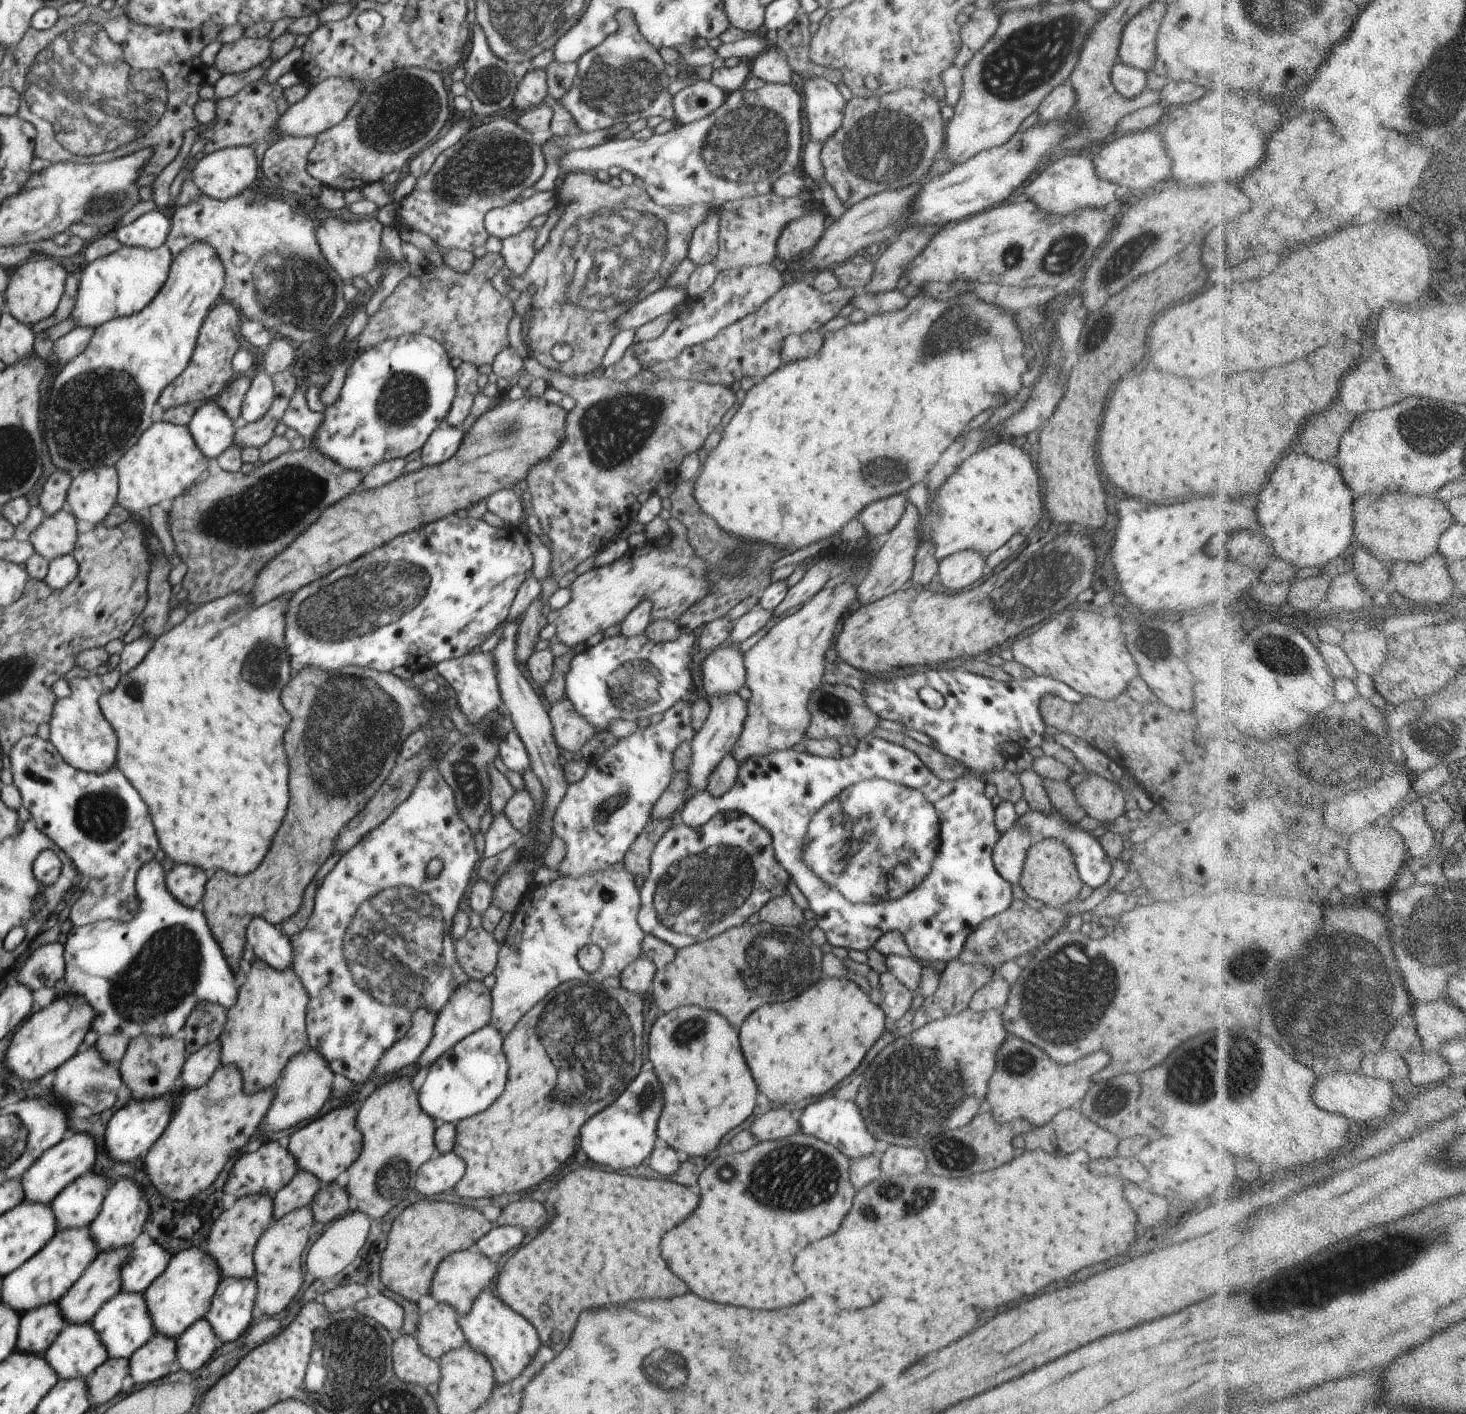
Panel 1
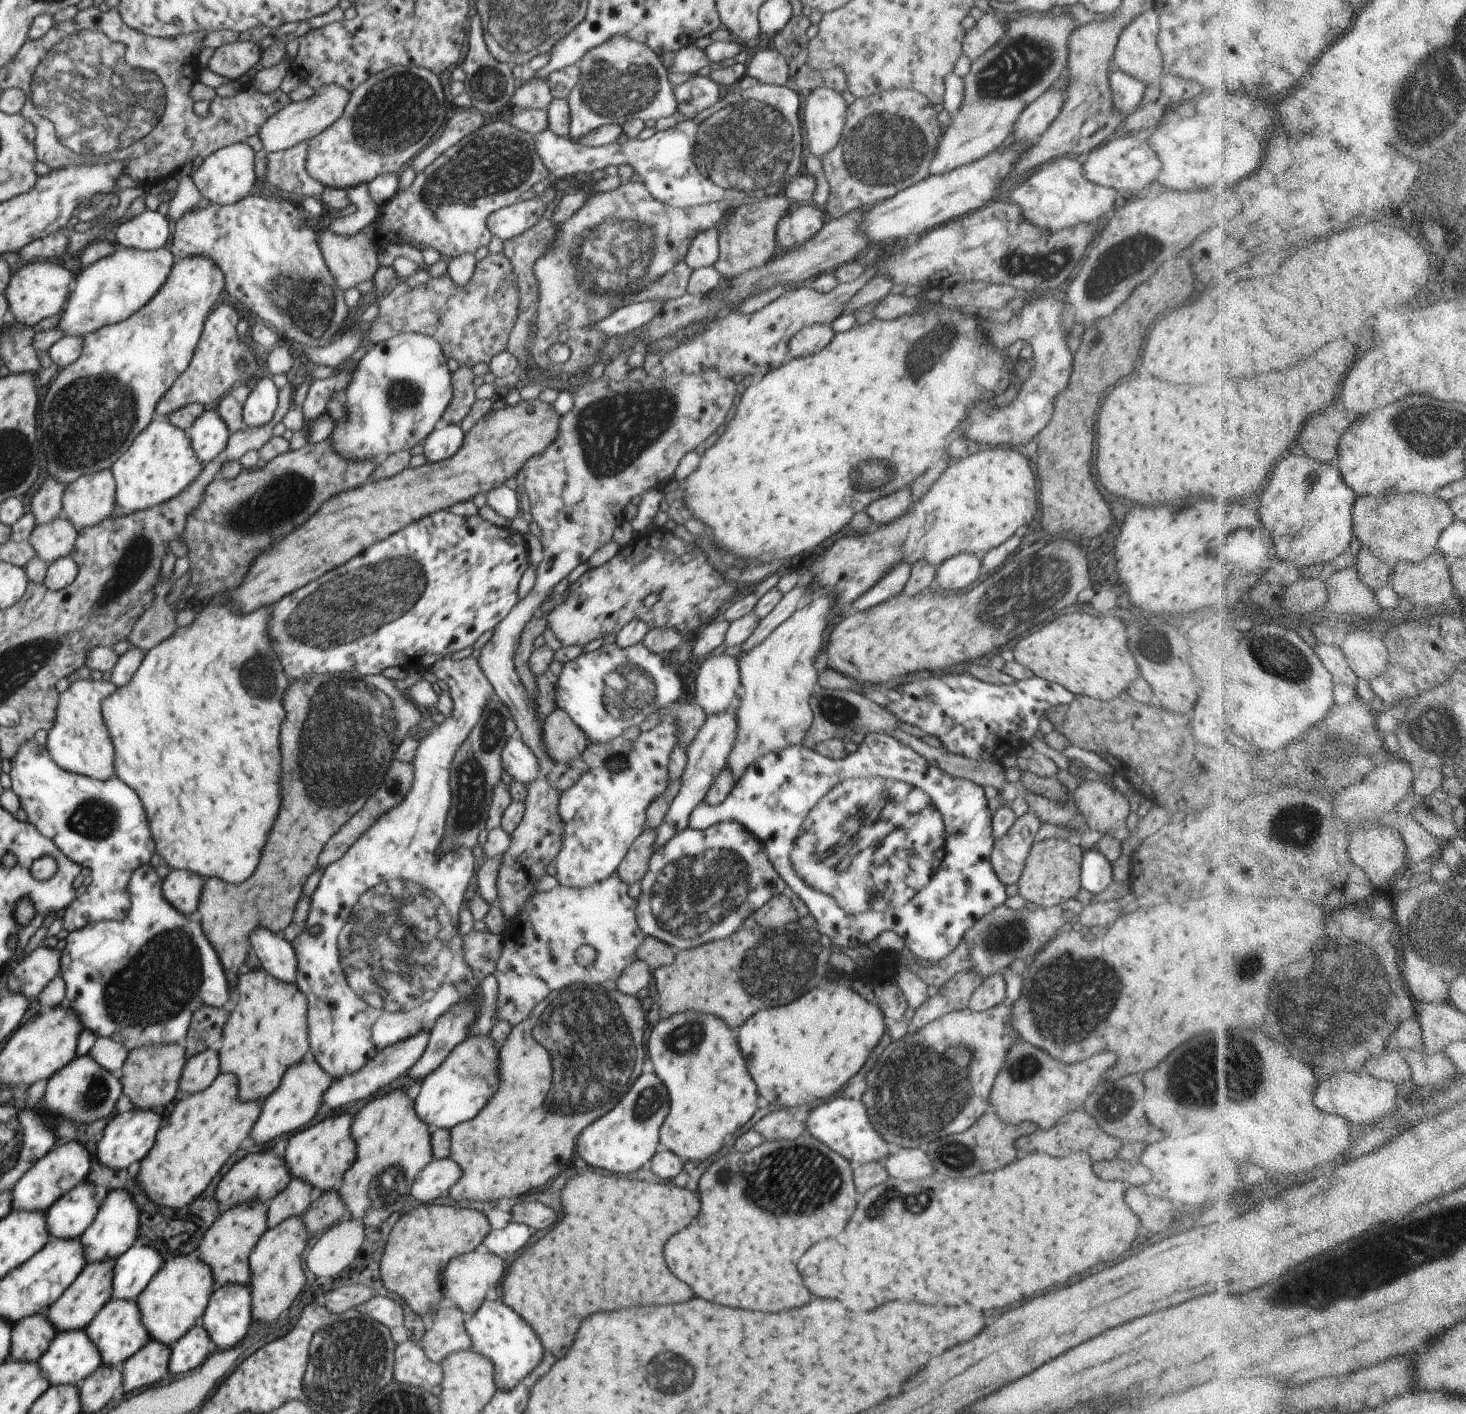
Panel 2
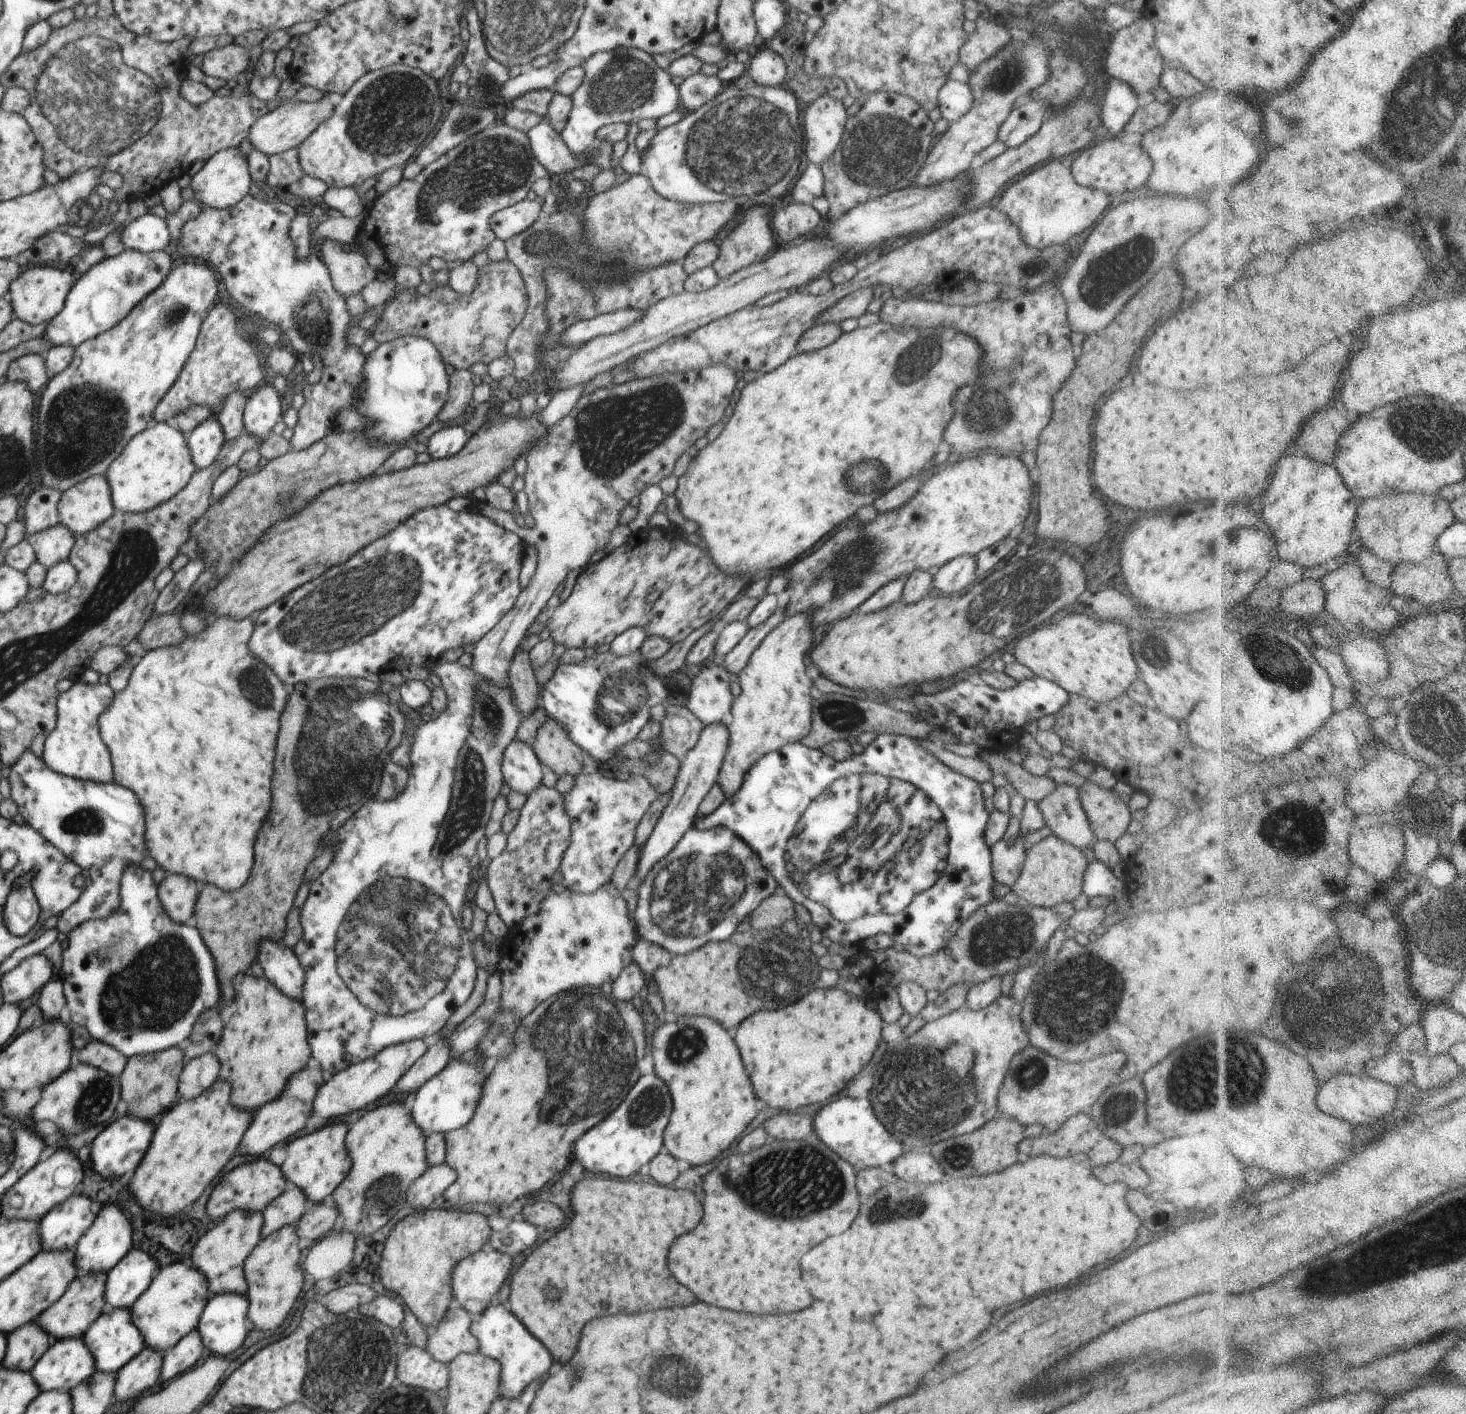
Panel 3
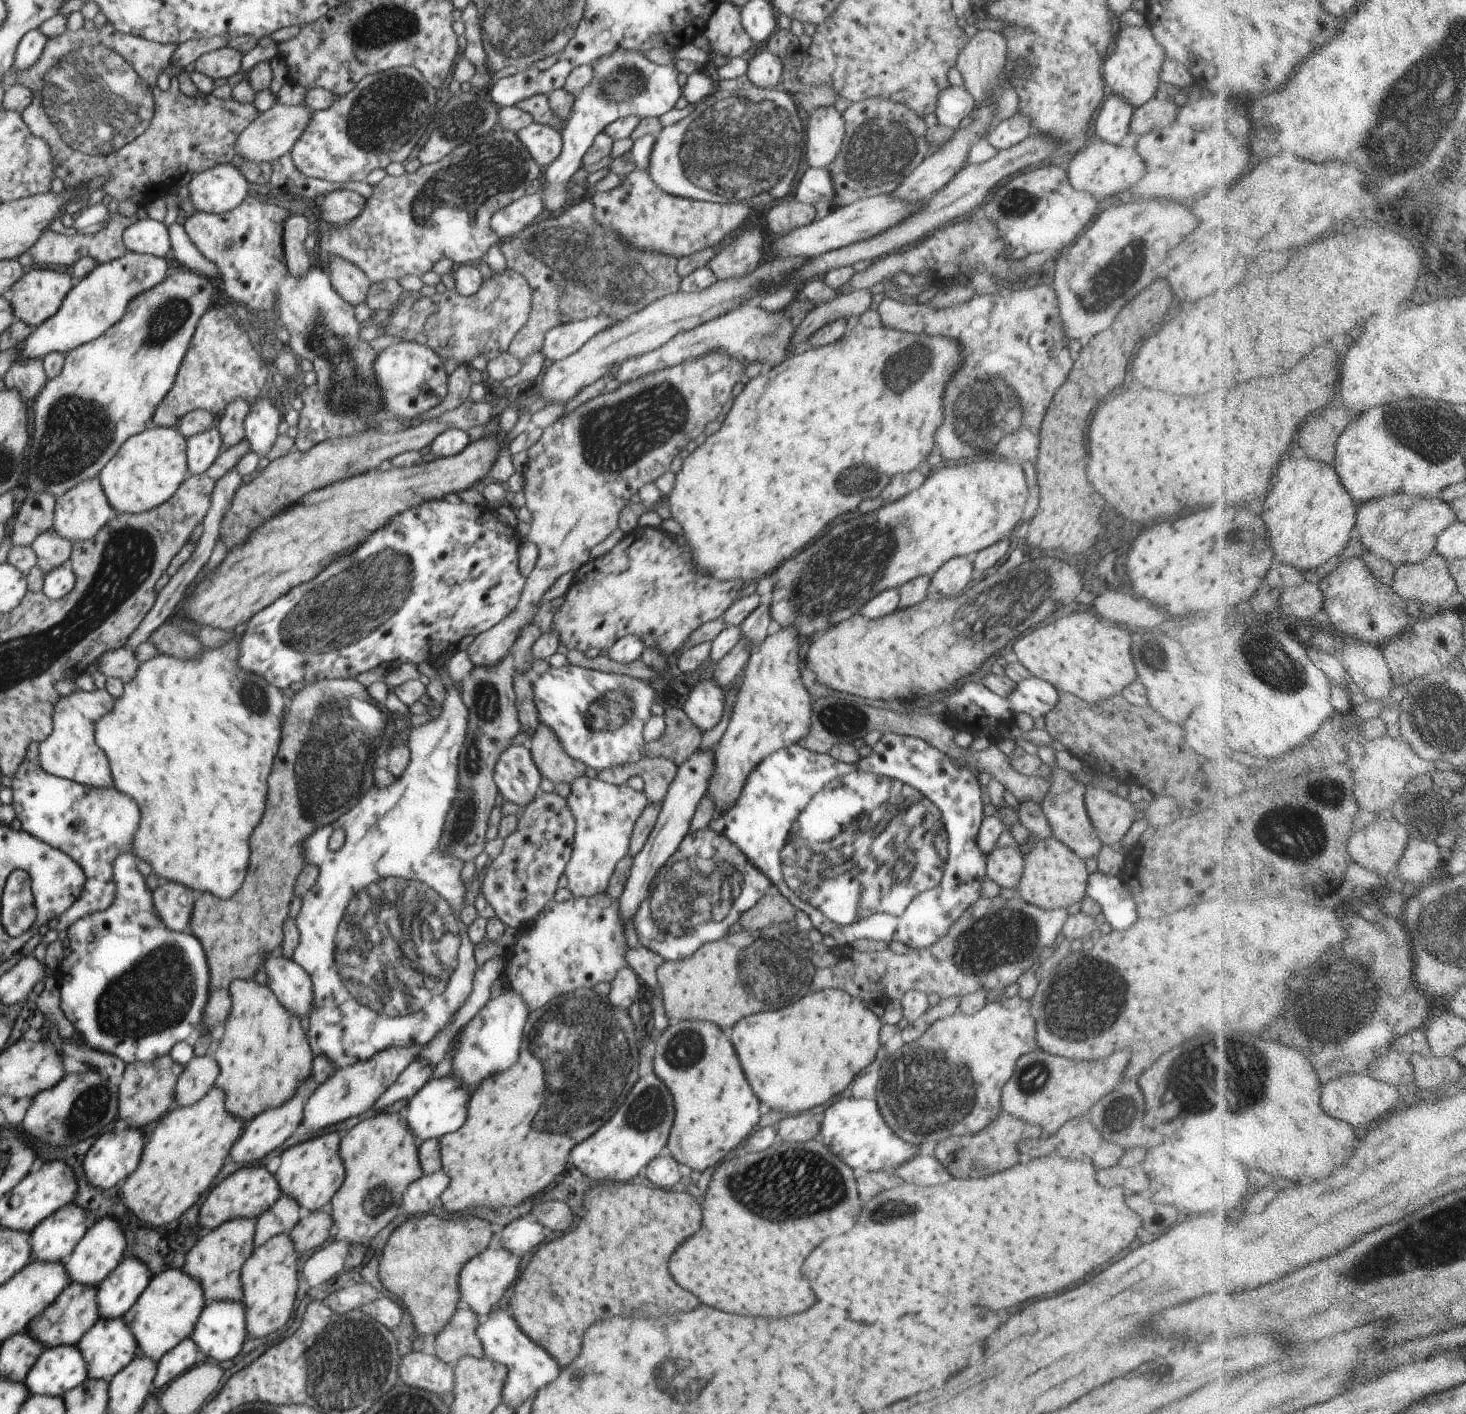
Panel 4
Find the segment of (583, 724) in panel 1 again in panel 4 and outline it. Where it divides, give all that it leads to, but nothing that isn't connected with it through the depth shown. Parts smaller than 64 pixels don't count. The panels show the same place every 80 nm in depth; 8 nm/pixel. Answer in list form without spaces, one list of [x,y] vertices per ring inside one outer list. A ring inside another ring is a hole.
[[[548,725],[537,726],[528,743],[528,749],[541,775],[552,781],[554,785],[560,782],[572,784],[573,780],[584,775],[586,765],[568,756],[562,748],[560,739]]]

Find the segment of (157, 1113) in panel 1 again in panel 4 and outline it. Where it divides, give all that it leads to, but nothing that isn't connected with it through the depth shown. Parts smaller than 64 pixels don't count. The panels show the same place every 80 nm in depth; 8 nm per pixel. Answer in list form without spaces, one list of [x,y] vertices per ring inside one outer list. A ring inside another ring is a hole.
[[[127,1125],[125,1128],[115,1128],[111,1132],[102,1133],[90,1147],[83,1160],[87,1180],[94,1186],[110,1189],[120,1184],[120,1180],[132,1174],[140,1162],[144,1148],[143,1129]]]

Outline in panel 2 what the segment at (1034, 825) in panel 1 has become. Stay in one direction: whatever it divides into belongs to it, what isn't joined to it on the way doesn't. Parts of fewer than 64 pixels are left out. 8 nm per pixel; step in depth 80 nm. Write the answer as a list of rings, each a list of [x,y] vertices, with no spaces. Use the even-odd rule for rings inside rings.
[[[1095,847],[1083,850],[1080,867],[1082,888],[1098,894],[1110,886],[1112,880],[1111,862]]]

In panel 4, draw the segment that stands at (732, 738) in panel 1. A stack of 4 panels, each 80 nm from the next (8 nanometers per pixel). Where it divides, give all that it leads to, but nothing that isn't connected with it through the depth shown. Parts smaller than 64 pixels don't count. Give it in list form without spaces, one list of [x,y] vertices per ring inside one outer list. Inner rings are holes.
[[[714,748],[696,749],[679,767],[668,792],[663,798],[662,808],[656,824],[647,838],[644,848],[633,858],[628,880],[619,896],[620,914],[623,923],[633,920],[640,903],[647,898],[648,889],[661,866],[678,850],[680,843],[691,830],[691,818],[695,815],[698,803],[707,794],[715,769]]]

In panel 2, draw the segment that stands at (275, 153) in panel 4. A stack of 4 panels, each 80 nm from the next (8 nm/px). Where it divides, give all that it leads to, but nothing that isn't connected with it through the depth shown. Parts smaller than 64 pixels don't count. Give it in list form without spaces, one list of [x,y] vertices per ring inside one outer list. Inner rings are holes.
[[[338,83],[320,85],[314,94],[303,101],[291,101],[288,106],[273,114],[260,127],[258,132],[263,149],[269,152],[281,151],[302,141],[318,136],[323,130],[331,127],[344,112],[351,92]]]

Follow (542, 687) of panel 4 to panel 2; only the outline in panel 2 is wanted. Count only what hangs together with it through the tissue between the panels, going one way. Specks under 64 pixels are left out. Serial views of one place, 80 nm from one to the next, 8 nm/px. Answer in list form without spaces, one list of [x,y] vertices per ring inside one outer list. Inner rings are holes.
[[[643,641],[627,647],[619,647],[619,644],[616,642],[603,644],[600,648],[592,650],[592,652],[583,652],[577,658],[563,664],[563,669],[561,670],[556,687],[557,691],[555,697],[557,707],[560,707],[562,710],[568,712],[568,714],[572,717],[572,720],[586,733],[588,743],[591,744],[612,740],[612,738],[620,736],[622,732],[630,726],[639,726],[639,724],[643,722],[647,716],[650,716],[650,714],[656,712],[656,710],[660,710],[660,708],[666,708],[671,704],[677,703],[680,695],[686,691],[686,685],[683,684],[677,671],[677,667],[679,665],[680,664],[673,663],[666,653],[653,653],[652,651],[649,651],[648,648],[644,646]]]

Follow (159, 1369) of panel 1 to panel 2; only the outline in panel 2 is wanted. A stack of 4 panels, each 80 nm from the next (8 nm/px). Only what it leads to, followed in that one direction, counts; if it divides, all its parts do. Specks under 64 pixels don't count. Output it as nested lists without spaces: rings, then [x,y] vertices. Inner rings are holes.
[[[150,1339],[136,1354],[122,1364],[125,1396],[158,1382],[169,1374],[171,1347]]]

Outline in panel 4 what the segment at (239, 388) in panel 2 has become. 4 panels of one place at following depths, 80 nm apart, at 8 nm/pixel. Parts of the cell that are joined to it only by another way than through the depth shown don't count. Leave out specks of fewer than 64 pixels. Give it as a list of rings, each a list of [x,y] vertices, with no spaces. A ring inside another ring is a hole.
[[[235,398],[226,405],[222,414],[216,419],[221,441],[221,450],[238,444],[245,437],[244,419],[250,405],[243,398]]]

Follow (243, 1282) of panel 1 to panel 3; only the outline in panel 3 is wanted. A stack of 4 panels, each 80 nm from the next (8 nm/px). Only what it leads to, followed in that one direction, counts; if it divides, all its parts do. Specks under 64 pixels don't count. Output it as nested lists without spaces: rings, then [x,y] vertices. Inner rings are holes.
[[[220,1293],[209,1299],[196,1328],[206,1350],[220,1356],[238,1350],[250,1331],[248,1309],[246,1295]]]

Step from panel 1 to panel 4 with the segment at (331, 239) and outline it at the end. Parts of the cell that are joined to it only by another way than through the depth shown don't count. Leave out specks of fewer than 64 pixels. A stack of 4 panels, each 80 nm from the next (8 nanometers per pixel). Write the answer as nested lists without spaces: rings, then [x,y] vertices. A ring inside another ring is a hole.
[[[332,255],[327,262],[331,285],[339,295],[352,306],[365,302],[371,280],[352,261]]]

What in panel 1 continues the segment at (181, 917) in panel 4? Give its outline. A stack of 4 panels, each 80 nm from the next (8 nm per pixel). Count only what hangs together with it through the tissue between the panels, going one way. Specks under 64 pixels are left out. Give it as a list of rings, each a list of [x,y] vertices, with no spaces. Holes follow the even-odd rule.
[[[180,864],[165,873],[167,889],[187,907],[200,905],[206,891],[209,874],[200,868]]]

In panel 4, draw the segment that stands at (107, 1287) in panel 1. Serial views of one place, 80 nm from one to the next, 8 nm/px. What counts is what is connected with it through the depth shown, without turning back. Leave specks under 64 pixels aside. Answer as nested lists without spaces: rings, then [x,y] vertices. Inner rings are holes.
[[[70,1283],[59,1295],[58,1298],[44,1309],[38,1316],[35,1316],[27,1326],[26,1332],[37,1341],[40,1341],[46,1348],[60,1345],[77,1345],[79,1340],[90,1330],[99,1316],[99,1304],[97,1301],[96,1285],[85,1285],[82,1283]]]

